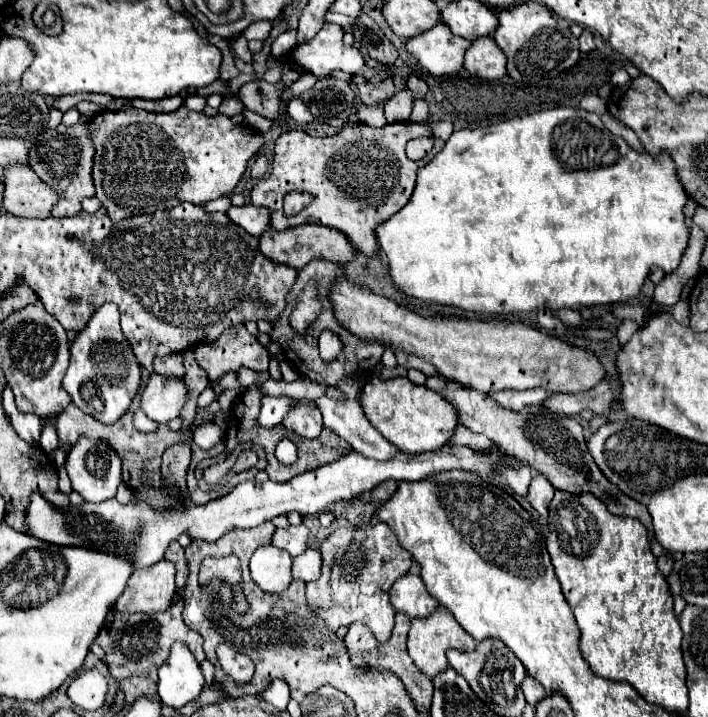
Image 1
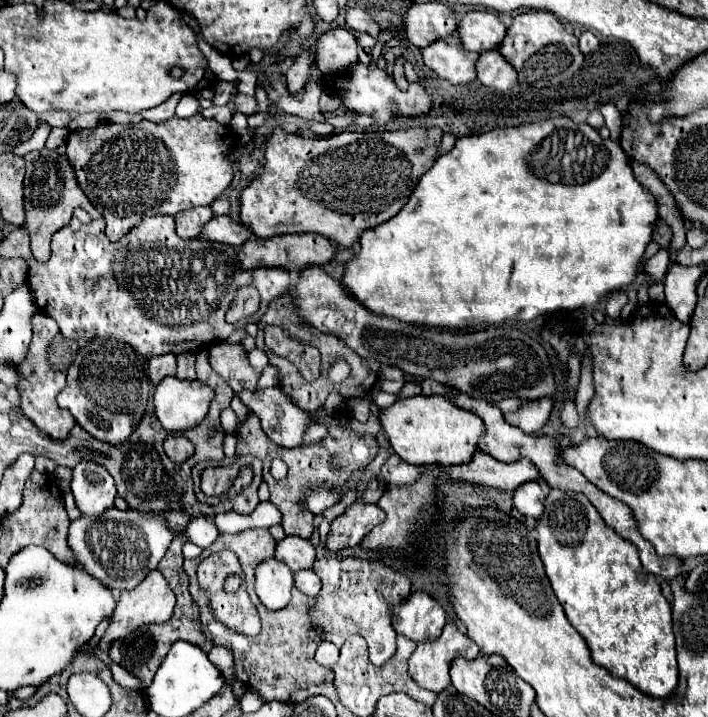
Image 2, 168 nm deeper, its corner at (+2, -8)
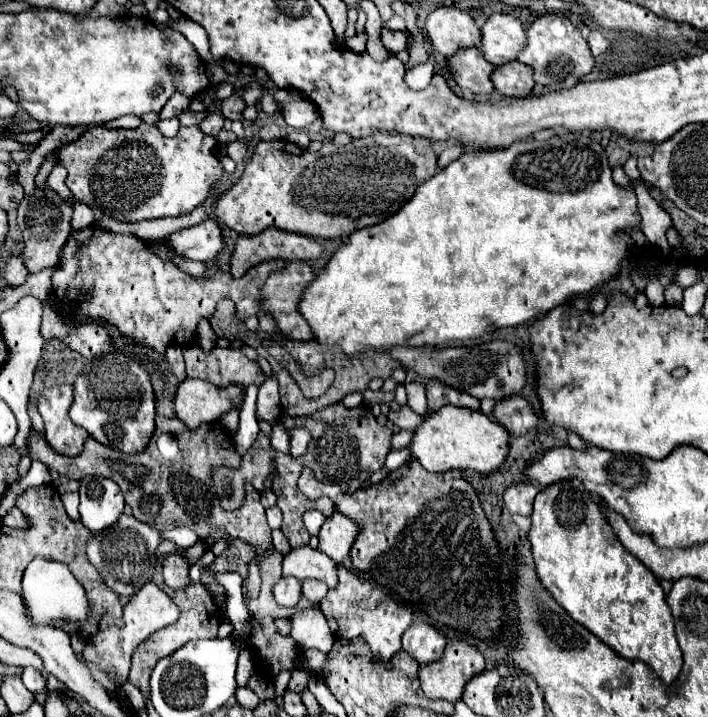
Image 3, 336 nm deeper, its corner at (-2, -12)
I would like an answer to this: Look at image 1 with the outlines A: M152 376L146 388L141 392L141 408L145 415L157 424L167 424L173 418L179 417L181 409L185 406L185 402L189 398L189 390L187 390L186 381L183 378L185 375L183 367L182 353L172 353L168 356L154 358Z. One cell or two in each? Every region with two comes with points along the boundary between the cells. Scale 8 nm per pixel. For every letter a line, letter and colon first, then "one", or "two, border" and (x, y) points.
A: two, border (153, 373), (174, 374), (182, 378)

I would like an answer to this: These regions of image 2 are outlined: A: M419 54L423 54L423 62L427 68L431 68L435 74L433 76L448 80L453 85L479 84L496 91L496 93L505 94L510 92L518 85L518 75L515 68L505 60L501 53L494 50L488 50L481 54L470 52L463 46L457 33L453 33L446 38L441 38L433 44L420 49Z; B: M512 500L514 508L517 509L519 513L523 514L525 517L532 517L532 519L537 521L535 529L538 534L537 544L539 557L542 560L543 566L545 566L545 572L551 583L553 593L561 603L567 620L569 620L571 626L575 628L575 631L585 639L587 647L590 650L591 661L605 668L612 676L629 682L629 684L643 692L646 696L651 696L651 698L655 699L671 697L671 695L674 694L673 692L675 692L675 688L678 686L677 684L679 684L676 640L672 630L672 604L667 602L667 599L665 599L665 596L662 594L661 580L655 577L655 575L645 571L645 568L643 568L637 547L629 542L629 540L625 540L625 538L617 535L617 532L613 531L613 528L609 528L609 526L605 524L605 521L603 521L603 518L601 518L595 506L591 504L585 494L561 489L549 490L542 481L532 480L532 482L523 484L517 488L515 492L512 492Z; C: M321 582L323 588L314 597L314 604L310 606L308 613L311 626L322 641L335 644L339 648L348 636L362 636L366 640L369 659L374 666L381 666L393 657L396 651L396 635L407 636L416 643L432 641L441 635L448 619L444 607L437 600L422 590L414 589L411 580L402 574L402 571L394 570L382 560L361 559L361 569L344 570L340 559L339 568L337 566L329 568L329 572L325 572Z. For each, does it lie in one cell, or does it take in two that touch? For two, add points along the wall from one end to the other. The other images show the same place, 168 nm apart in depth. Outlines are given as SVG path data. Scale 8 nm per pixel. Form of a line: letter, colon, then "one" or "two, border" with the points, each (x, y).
A: two, border (479, 54), (475, 62), (476, 81)
B: two, border (549, 490), (543, 502), (543, 511), (536, 520)
C: two, border (414, 589), (404, 599), (392, 604), (387, 609), (389, 620), (396, 634)

